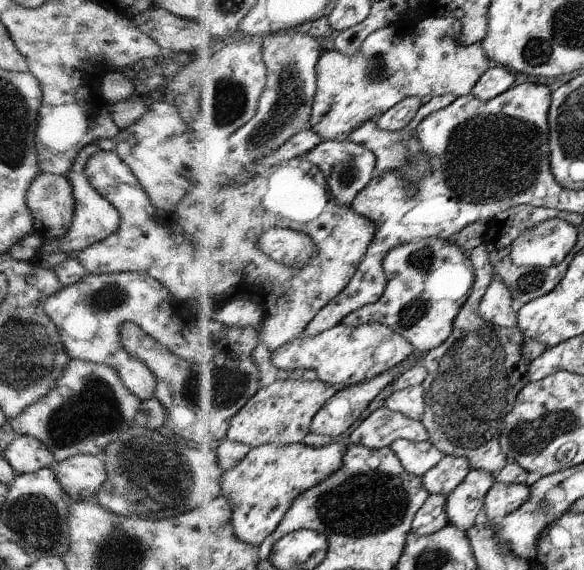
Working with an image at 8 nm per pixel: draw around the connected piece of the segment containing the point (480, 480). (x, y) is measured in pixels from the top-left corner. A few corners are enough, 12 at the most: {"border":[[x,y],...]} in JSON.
{"border":[[471,469],[448,495],[449,523],[467,532],[495,485]]}

